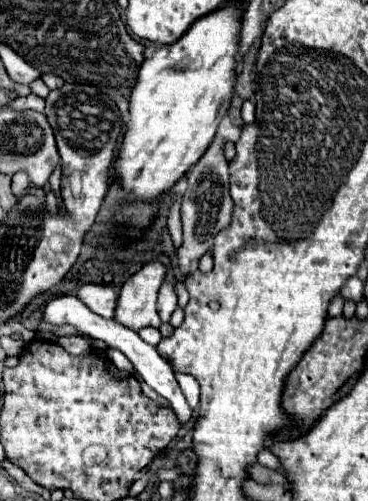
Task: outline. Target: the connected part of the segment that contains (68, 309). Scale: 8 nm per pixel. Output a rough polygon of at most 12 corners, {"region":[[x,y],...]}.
{"region":[[78,297],[52,299],[44,321],[102,339],[170,403],[180,425],[192,419],[172,367],[156,347]]}

